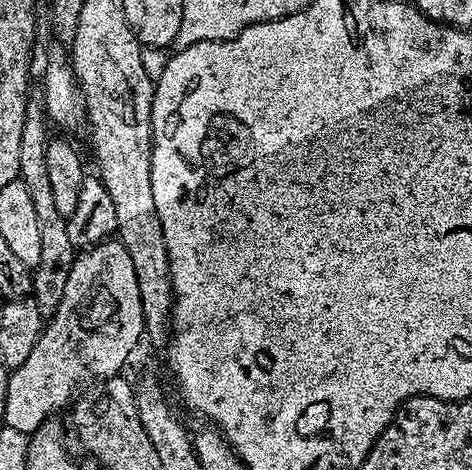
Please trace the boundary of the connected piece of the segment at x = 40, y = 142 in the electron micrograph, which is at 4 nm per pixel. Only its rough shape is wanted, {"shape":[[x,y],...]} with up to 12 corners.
{"shape":[[30,91],[18,178],[40,220],[32,296],[54,317],[72,273],[68,240],[48,176],[46,92]]}

